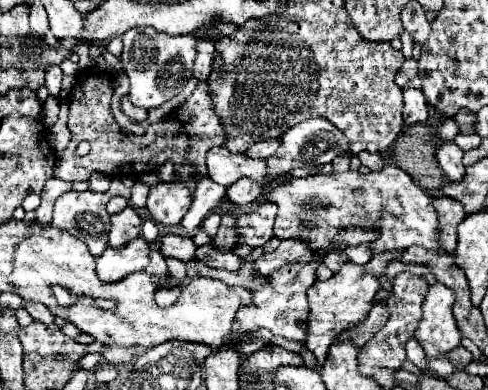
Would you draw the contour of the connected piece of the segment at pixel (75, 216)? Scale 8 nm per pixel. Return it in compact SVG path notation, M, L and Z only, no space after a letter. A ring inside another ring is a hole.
M68 191L56 199L52 225L60 231L68 231L70 235L82 239L90 253L98 257L108 247L108 231L110 231L110 215L106 211L106 203L110 201L110 193L92 193L92 191Z

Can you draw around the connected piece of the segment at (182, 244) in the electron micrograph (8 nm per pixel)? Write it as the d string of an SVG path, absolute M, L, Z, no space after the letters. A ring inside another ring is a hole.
M166 233L158 239L158 243L160 243L160 253L164 257L176 257L176 259L182 259L182 261L192 261L194 259L196 245L190 237Z

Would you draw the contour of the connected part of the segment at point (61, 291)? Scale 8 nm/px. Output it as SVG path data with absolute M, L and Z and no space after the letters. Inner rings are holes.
M52 287L52 293L54 293L58 305L62 305L62 307L74 305L78 301L78 297L76 295L70 295L70 291L66 291L64 287Z

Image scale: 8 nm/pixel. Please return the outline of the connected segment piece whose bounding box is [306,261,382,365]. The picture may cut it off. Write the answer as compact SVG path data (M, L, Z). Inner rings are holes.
M342 263L340 271L334 273L326 281L316 281L308 289L308 301L310 301L310 319L308 319L308 339L306 347L316 355L318 365L324 363L328 347L334 343L334 339L344 331L348 325L356 325L366 319L370 305L374 301L374 295L382 289L380 277L372 273L364 273L364 265L356 263Z

